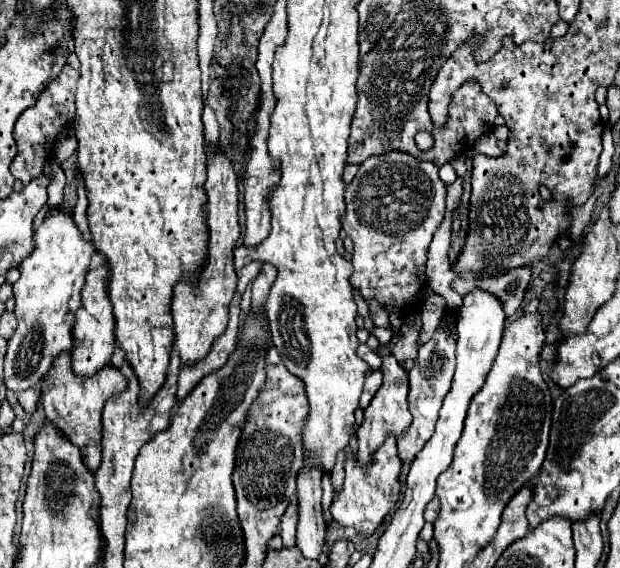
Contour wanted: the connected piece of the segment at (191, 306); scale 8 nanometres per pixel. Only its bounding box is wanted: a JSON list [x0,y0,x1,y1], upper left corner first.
[172,153,240,365]

